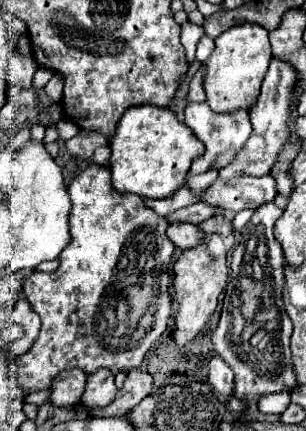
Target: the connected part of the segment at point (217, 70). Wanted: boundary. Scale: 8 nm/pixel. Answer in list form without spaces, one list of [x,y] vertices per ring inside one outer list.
[[[242,23],[224,31],[216,39],[216,49],[206,61],[208,71],[204,77],[204,91],[206,91],[206,101],[210,109],[216,113],[250,109],[256,103],[270,59],[272,59],[272,49],[268,43],[268,31],[264,27]]]

